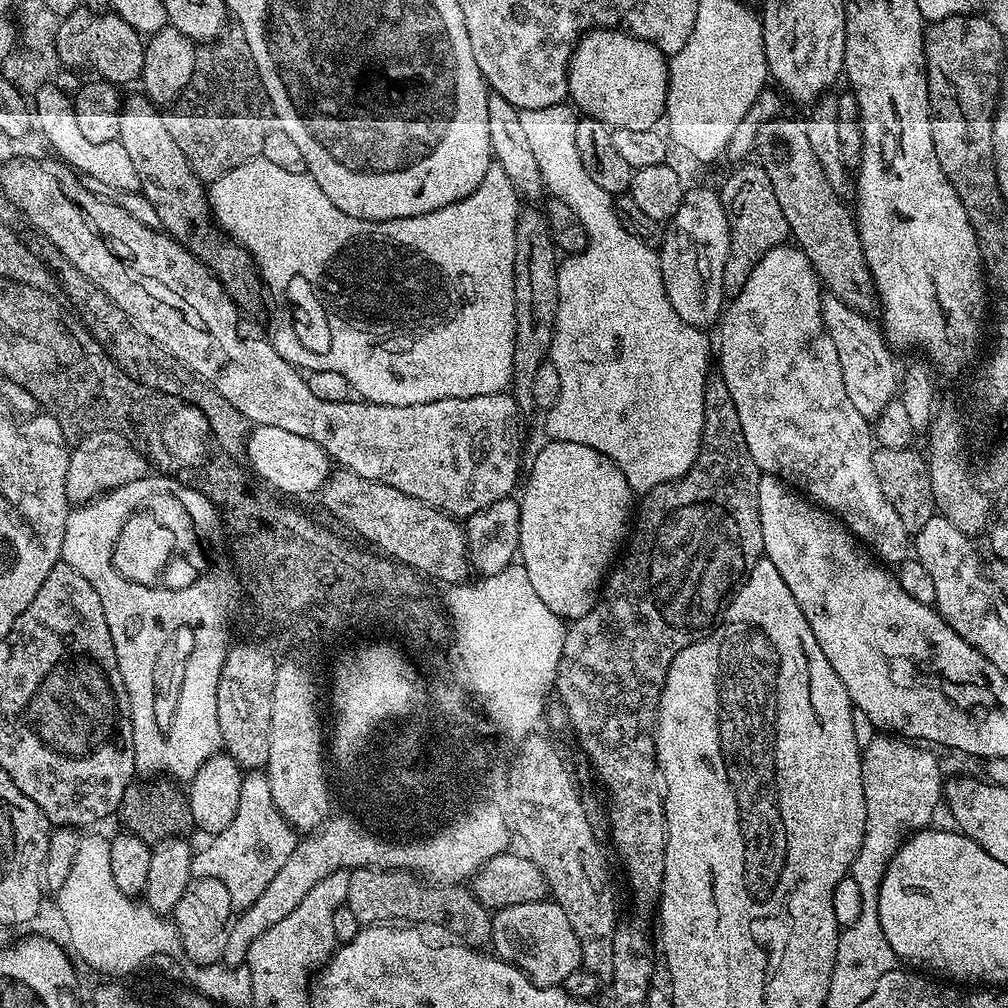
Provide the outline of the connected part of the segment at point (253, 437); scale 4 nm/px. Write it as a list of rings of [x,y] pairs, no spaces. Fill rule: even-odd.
[[[255,425],[247,435],[246,459],[257,475],[267,477],[267,480],[295,492],[300,498],[306,497],[307,492],[319,493],[320,487],[330,475],[330,457],[320,444],[315,444],[310,438],[302,438],[302,434],[290,434],[290,430],[281,430],[279,426]]]

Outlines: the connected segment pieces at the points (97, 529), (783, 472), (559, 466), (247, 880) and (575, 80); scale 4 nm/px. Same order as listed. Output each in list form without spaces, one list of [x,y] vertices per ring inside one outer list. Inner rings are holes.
[[[130,482],[126,486],[118,486],[97,496],[95,500],[89,503],[73,507],[66,518],[66,534],[62,538],[60,558],[63,563],[74,566],[74,570],[78,570],[78,574],[82,574],[82,578],[86,578],[86,582],[90,582],[90,586],[94,586],[98,598],[102,598],[102,610],[106,610],[106,626],[110,626],[110,639],[114,642],[114,654],[118,654],[118,670],[122,674],[122,682],[125,684],[132,676],[136,676],[136,704],[130,706],[130,714],[132,715],[132,729],[134,730],[134,762],[136,763],[137,773],[148,772],[144,774],[152,778],[161,776],[171,778],[176,782],[191,782],[196,771],[202,766],[202,762],[206,762],[211,756],[217,755],[218,749],[221,747],[220,731],[218,730],[218,678],[222,674],[223,662],[220,658],[220,620],[224,620],[224,600],[228,600],[228,593],[234,590],[234,586],[231,581],[225,580],[220,573],[205,574],[193,579],[188,584],[192,592],[188,592],[188,596],[184,596],[184,612],[172,612],[172,608],[176,608],[180,604],[180,596],[177,596],[177,594],[152,596],[152,591],[140,592],[140,588],[130,583],[127,578],[120,576],[118,570],[113,570],[110,567],[112,551],[122,533],[125,517],[132,516],[135,504],[136,482]],[[180,620],[184,620],[184,632],[188,632],[188,636],[192,636],[192,640],[188,640],[188,644],[180,644],[180,652],[176,652],[176,664],[172,664],[172,672],[168,672],[168,676],[156,676],[156,648],[160,648],[160,640],[164,640],[164,632],[172,632],[172,628],[176,628],[176,624],[180,624]]]
[[[781,246],[764,255],[762,262],[758,262],[758,266],[754,266],[754,270],[750,270],[750,278],[746,278],[746,286],[742,286],[739,294],[723,309],[718,321],[718,329],[720,328],[720,368],[718,368],[718,374],[726,382],[726,390],[730,390],[734,410],[738,410],[738,422],[742,422],[742,434],[746,438],[750,458],[754,458],[754,462],[760,467],[761,473],[777,476],[779,480],[787,482],[793,489],[803,493],[805,497],[811,498],[821,508],[835,516],[861,545],[871,549],[885,565],[899,566],[903,560],[909,559],[910,556],[909,528],[903,524],[897,511],[894,510],[893,506],[890,506],[890,502],[882,494],[878,477],[874,474],[874,465],[871,462],[874,449],[873,425],[862,414],[858,414],[856,407],[850,403],[850,398],[846,398],[846,386],[842,382],[842,366],[838,362],[838,350],[834,350],[834,342],[830,342],[830,334],[822,322],[822,310],[820,309],[821,281],[818,279],[816,271],[812,269],[812,264],[806,258],[806,254],[799,247],[788,247]]]
[[[548,440],[545,445],[532,460],[532,469],[524,484],[524,497],[520,496],[518,500],[521,510],[518,560],[526,574],[530,574],[534,594],[542,598],[542,602],[546,602],[554,614],[571,622],[582,618],[582,614],[596,605],[602,585],[629,535],[634,493],[626,482],[626,474],[618,470],[613,460],[598,454],[598,450],[578,446],[578,442],[557,440]]]
[[[252,770],[244,776],[242,794],[238,798],[238,814],[226,830],[207,841],[204,849],[192,858],[192,875],[196,878],[214,878],[230,890],[232,907],[236,910],[249,908],[266,886],[282,870],[286,858],[294,854],[298,833],[284,821],[282,814],[270,798],[267,775],[260,770]]]
[[[593,28],[591,32],[585,32],[579,40],[576,41],[576,47],[572,49],[572,57],[568,60],[568,96],[571,103],[577,109],[581,108],[581,113],[590,114],[591,119],[600,120],[607,124],[609,129],[621,128],[622,130],[653,130],[657,127],[656,123],[663,121],[666,116],[668,106],[668,66],[669,57],[664,55],[663,50],[654,46],[650,40],[639,40],[636,36],[631,36],[629,32],[622,32],[619,28]]]

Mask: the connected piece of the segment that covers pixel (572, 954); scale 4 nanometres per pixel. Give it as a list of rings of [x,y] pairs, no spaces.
[[[526,902],[497,908],[492,912],[490,948],[495,955],[514,965],[538,986],[560,986],[573,969],[581,967],[578,937],[562,909]]]

